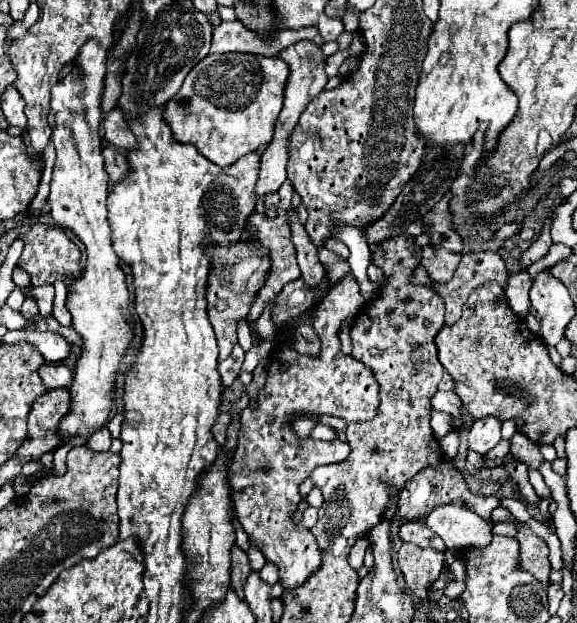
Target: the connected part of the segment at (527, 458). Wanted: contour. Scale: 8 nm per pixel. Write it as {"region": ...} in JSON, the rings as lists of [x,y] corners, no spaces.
{"region":[[[516,432],[510,442],[512,442],[512,450],[510,450],[510,452],[512,452],[516,458],[520,458],[524,464],[528,464],[528,466],[532,466],[532,468],[538,468],[538,466],[540,466],[542,454],[540,454],[540,450],[538,450],[538,444],[534,444],[532,440],[528,440],[528,438],[522,436],[520,432]]]}

